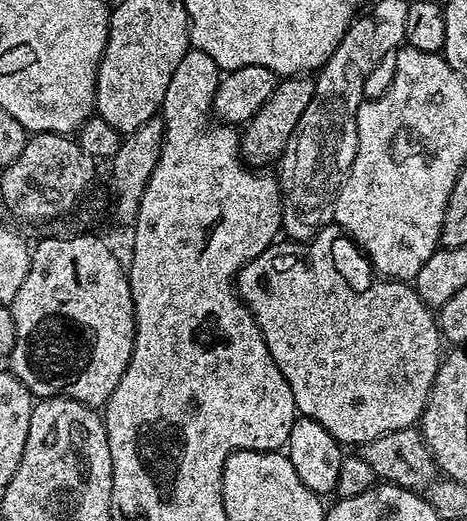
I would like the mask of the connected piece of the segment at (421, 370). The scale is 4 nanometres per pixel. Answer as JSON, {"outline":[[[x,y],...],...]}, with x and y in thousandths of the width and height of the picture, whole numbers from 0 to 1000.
{"outline":[[[707,430],[687,440],[681,449],[660,461],[602,461],[574,472],[561,488],[540,495],[516,514],[503,536],[503,555],[516,578],[542,601],[550,626],[559,631],[563,653],[572,660],[572,676],[580,676],[580,691],[606,714],[606,729],[623,745],[623,760],[632,760],[638,797],[653,797],[681,808],[728,852],[741,858],[771,858],[775,852],[803,845],[829,829],[861,825],[874,818],[899,812],[901,793],[919,766],[936,710],[949,693],[946,639],[929,597],[912,587],[908,576],[893,566],[882,547],[848,537],[827,537],[809,530],[792,507],[779,480],[754,463],[745,449],[719,430]]]}

